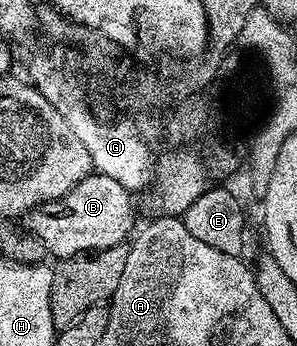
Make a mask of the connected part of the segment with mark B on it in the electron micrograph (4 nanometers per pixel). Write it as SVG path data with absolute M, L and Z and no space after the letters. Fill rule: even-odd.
M92 174L77 182L69 194L31 209L26 213L25 227L28 232L41 238L41 242L45 242L52 257L70 258L100 252L109 246L124 243L132 235L136 224L135 204L131 200L134 200L132 193L121 186L121 182Z

